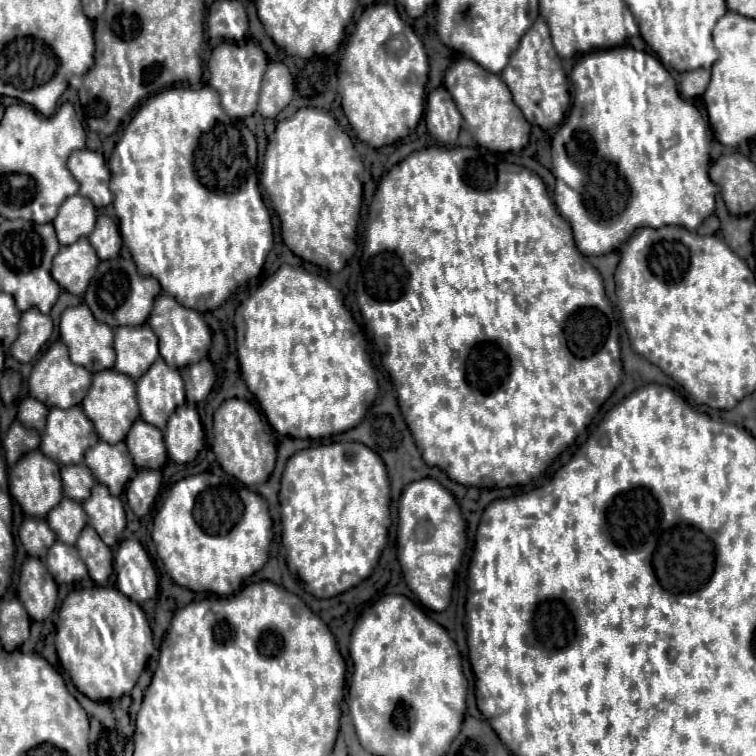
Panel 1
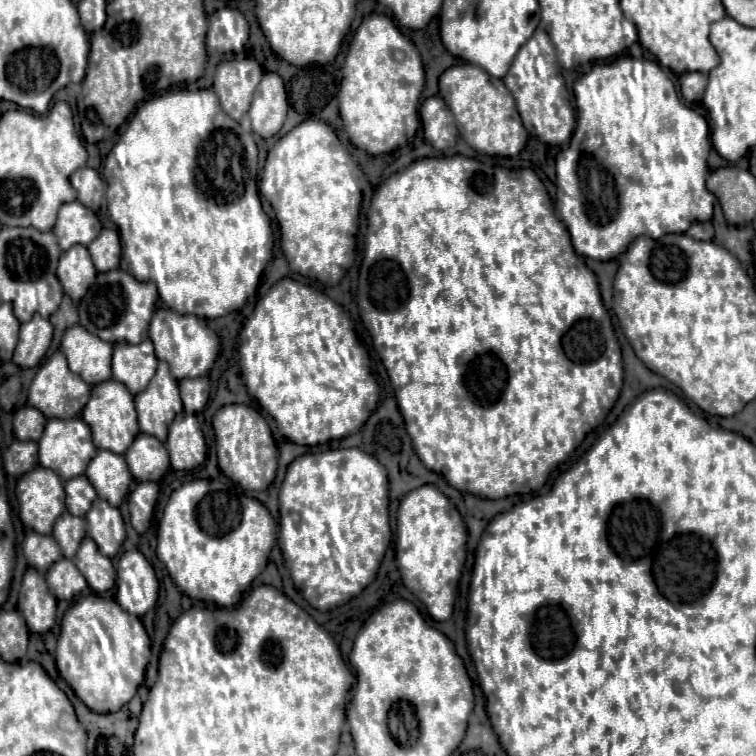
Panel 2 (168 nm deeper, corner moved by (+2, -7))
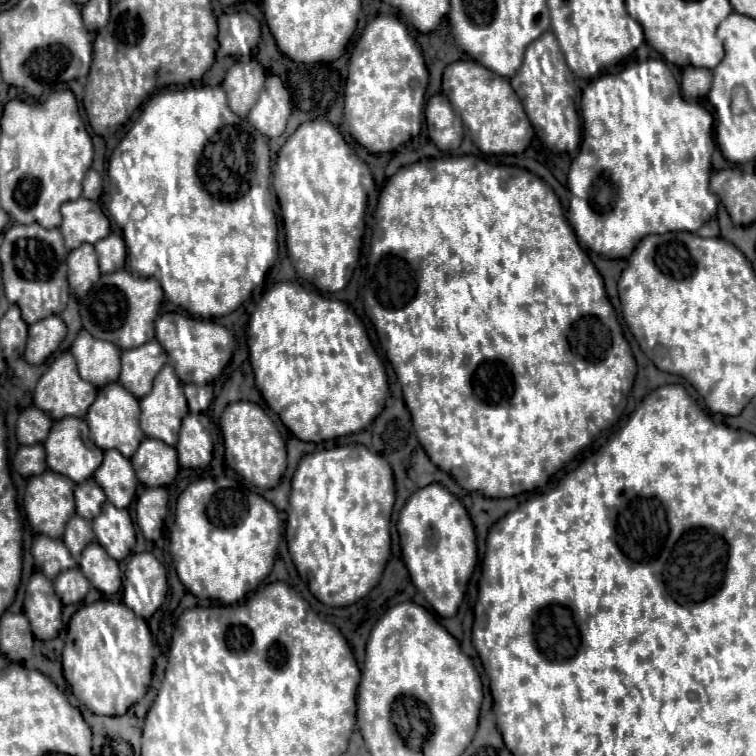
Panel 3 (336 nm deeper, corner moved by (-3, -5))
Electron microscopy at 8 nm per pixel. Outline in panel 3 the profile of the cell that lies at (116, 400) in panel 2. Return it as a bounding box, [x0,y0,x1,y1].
[87,381,145,459]

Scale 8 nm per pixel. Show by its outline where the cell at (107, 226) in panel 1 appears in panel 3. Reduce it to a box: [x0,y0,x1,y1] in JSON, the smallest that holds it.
[95,233,125,273]

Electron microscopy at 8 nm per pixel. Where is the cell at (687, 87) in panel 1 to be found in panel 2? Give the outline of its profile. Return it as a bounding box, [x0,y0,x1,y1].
[680,73,708,103]

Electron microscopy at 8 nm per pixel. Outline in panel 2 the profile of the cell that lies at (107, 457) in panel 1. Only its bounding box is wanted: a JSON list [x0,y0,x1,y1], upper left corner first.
[86,449,132,507]

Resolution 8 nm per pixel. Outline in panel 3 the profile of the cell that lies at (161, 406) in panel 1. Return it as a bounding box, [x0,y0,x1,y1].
[141,363,187,445]

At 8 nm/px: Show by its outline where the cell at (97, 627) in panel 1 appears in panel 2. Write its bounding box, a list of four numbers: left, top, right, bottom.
[55,595,150,713]

